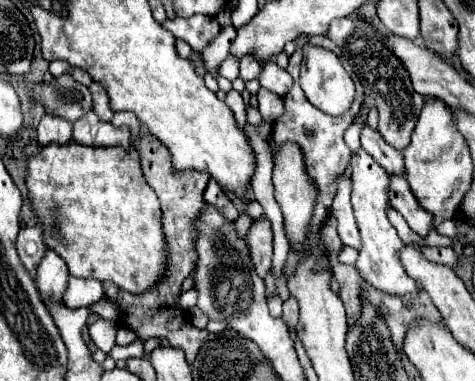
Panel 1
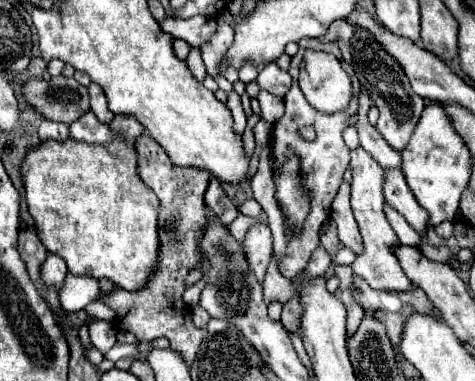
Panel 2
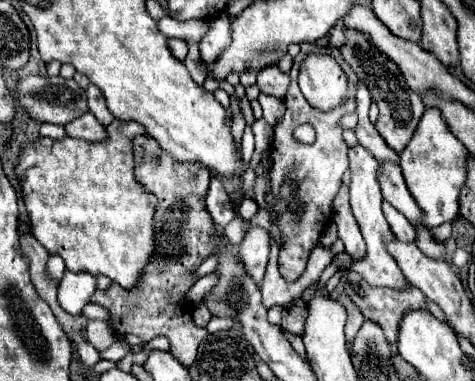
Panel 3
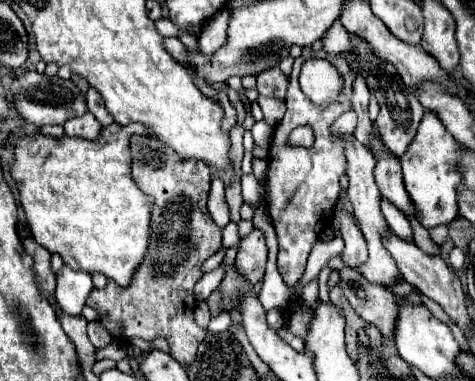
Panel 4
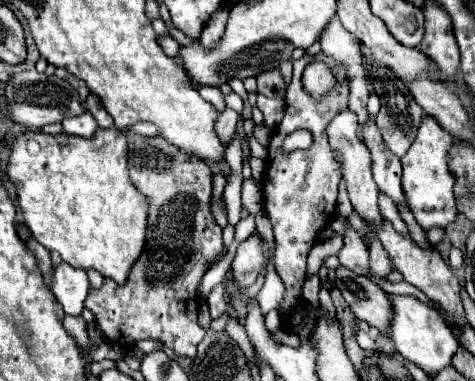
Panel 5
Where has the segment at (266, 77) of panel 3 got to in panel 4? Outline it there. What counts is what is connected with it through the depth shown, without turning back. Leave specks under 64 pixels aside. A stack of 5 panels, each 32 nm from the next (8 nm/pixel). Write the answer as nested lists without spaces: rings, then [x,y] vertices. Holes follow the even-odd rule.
[[[268,68],[258,74],[258,92],[272,98],[284,98],[288,88],[288,78],[280,72],[280,68]]]

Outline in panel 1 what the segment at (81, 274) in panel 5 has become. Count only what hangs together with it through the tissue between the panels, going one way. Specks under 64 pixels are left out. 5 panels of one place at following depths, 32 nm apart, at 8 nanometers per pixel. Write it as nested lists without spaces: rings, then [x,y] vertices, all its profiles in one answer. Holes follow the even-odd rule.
[[[70,278],[68,290],[64,294],[64,304],[68,308],[80,308],[96,304],[104,298],[104,286],[98,280],[82,280],[82,278]]]

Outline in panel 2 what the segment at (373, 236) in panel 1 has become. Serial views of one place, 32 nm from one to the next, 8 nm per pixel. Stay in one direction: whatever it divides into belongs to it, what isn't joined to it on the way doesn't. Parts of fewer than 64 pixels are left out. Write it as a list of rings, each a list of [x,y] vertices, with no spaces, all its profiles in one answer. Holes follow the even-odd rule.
[[[358,150],[356,154],[352,154],[350,168],[352,168],[352,200],[350,202],[352,202],[354,218],[360,226],[362,240],[364,240],[364,252],[358,254],[356,262],[352,264],[354,272],[358,276],[362,276],[372,288],[378,288],[378,290],[388,290],[388,292],[412,290],[412,286],[414,286],[412,280],[408,280],[408,276],[404,276],[404,270],[400,268],[396,254],[392,254],[392,248],[396,248],[396,244],[400,244],[400,240],[384,214],[384,204],[386,204],[386,200],[384,200],[384,168],[380,168],[380,164],[376,164],[376,160],[372,160],[372,156],[366,154],[364,150]]]

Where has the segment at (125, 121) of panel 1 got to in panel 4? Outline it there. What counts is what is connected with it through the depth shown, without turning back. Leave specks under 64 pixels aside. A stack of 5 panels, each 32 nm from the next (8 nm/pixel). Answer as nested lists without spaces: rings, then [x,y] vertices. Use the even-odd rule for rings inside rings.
[[[110,124],[108,128],[102,130],[102,136],[94,142],[88,142],[84,138],[70,138],[70,136],[62,136],[62,138],[52,138],[52,136],[28,136],[28,138],[22,138],[18,144],[16,144],[16,162],[12,164],[12,178],[18,182],[18,190],[20,190],[20,202],[24,204],[24,210],[26,210],[26,218],[28,218],[28,226],[32,230],[32,238],[42,244],[46,250],[50,250],[52,254],[60,254],[64,264],[70,266],[72,270],[84,270],[84,272],[90,272],[90,274],[104,274],[106,278],[114,280],[116,284],[120,286],[128,286],[132,284],[132,276],[136,274],[136,268],[138,264],[142,264],[148,248],[150,248],[150,216],[152,216],[152,196],[140,192],[138,184],[132,180],[132,174],[130,174],[130,168],[132,157],[130,150],[130,136],[132,134],[144,134],[146,126],[144,124],[128,124],[126,128],[120,128],[120,124]]]

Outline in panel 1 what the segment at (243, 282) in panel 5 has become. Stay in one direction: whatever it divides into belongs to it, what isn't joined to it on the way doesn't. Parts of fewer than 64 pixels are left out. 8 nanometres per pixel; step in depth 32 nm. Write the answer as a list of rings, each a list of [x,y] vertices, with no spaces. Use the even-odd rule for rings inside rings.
[[[262,216],[254,220],[246,240],[250,244],[250,254],[252,254],[256,272],[260,278],[264,278],[270,272],[270,264],[272,264],[272,224],[268,222],[268,218]]]

